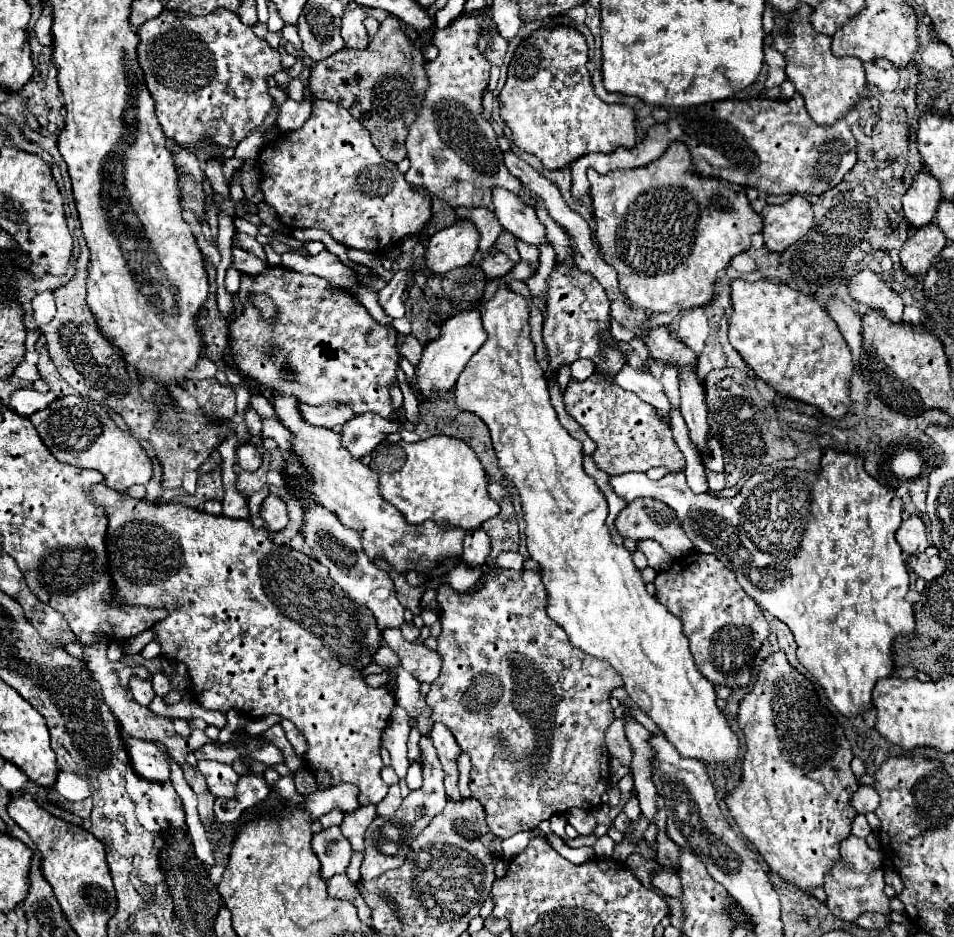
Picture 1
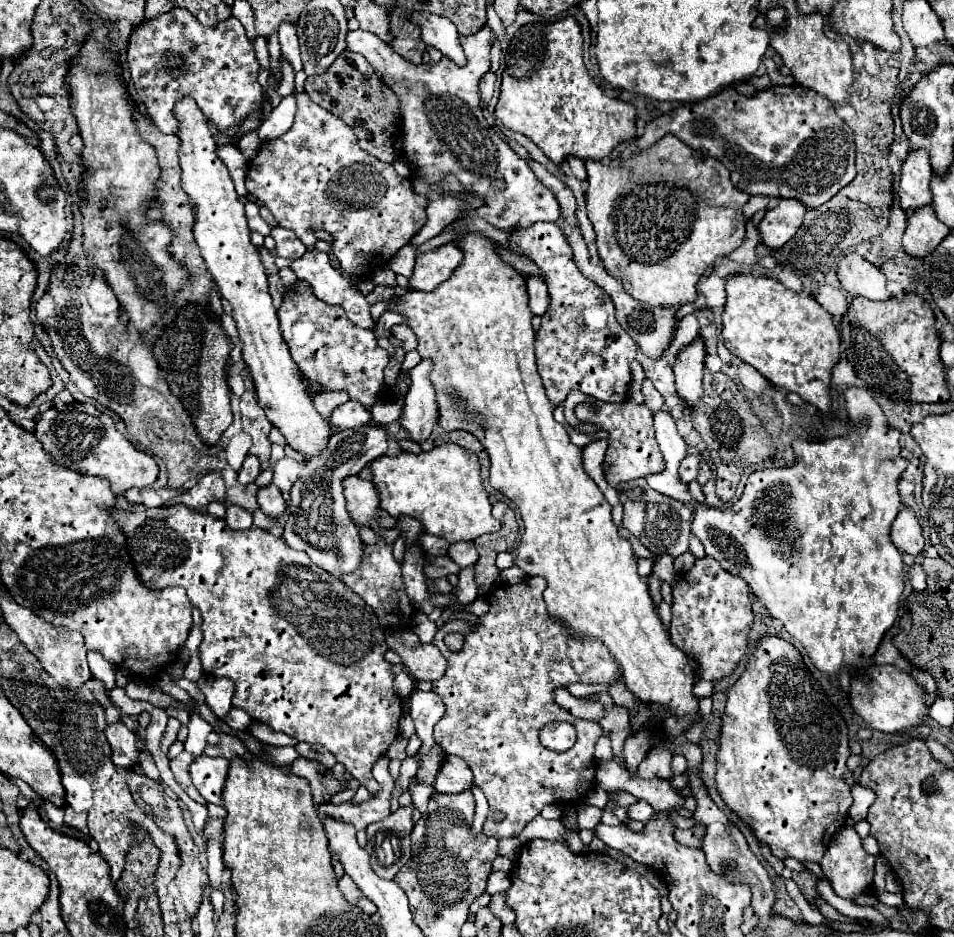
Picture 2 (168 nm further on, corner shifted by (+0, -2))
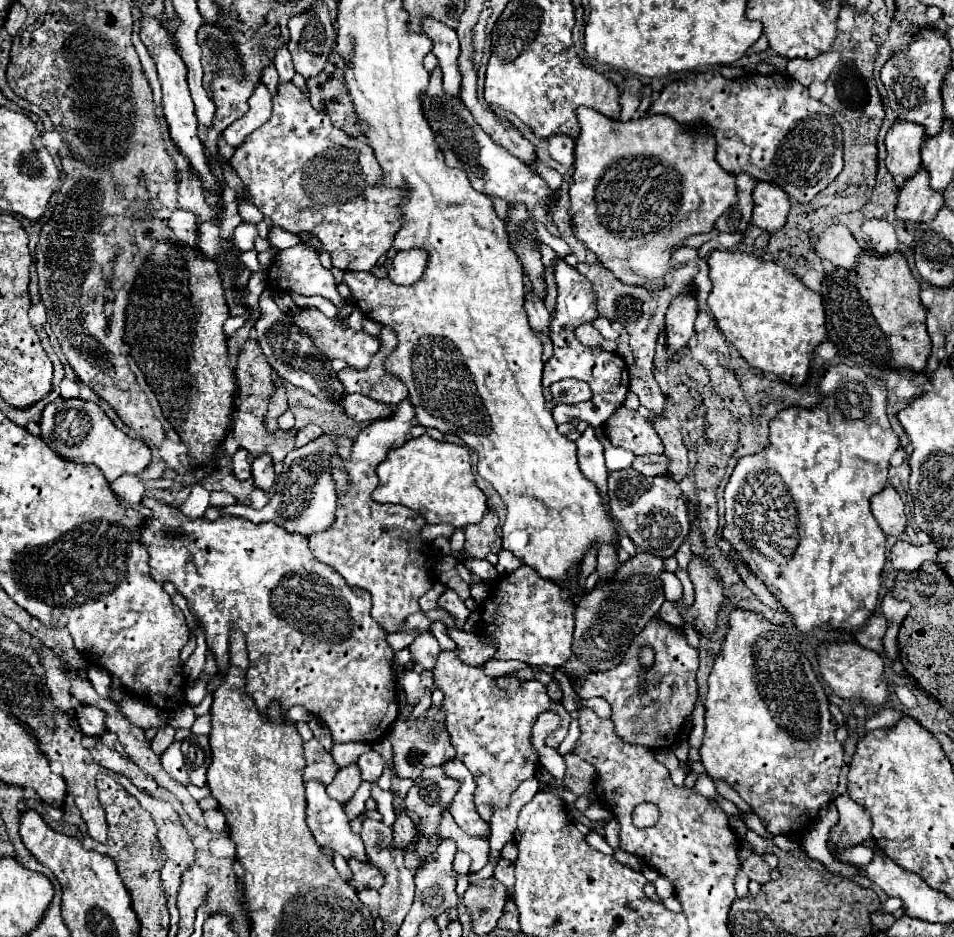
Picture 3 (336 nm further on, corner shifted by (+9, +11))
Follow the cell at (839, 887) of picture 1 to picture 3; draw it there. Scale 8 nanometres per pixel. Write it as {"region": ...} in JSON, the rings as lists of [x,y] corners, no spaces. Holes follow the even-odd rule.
{"region":[[[854,846],[854,848],[846,848],[846,850],[840,850],[838,852],[840,860],[848,862],[848,864],[856,864],[856,866],[862,866],[862,864],[868,864],[874,856],[874,850],[868,848],[868,846]]]}

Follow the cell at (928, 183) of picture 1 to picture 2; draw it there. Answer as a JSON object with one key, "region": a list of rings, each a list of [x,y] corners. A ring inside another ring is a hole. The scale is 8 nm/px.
{"region":[[[911,151],[901,167],[901,181],[899,181],[899,197],[901,209],[905,213],[913,213],[919,207],[931,205],[931,177],[933,169],[929,165],[927,151]]]}

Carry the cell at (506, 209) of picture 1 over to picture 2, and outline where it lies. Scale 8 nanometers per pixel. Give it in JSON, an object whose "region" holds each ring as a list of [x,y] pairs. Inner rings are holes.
{"region":[[[539,223],[531,225],[531,229],[509,229],[509,241],[541,269],[549,289],[551,303],[535,333],[535,353],[539,375],[553,407],[565,401],[571,389],[579,389],[599,401],[625,401],[637,345],[617,323],[611,297],[581,275],[571,245],[567,245],[567,239],[557,225]]]}

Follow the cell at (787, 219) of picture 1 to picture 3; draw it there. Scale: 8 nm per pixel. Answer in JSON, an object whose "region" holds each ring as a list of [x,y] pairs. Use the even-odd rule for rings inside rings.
{"region":[[[758,182],[754,192],[754,212],[752,212],[752,224],[766,230],[776,232],[786,224],[786,216],[790,210],[790,200],[782,188],[770,184],[770,182]]]}

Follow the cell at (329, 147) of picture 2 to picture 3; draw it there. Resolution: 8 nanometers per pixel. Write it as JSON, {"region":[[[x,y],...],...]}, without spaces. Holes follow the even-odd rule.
{"region":[[[292,82],[280,84],[274,96],[272,116],[260,128],[246,136],[236,148],[230,166],[236,170],[244,188],[248,190],[252,204],[272,220],[278,228],[302,234],[310,232],[322,244],[322,250],[330,254],[332,264],[340,270],[370,270],[382,254],[392,248],[394,234],[400,228],[402,212],[398,208],[402,200],[400,188],[378,186],[380,166],[372,148],[364,140],[356,140],[346,132],[330,124],[330,118],[316,112],[306,94],[302,94]]]}

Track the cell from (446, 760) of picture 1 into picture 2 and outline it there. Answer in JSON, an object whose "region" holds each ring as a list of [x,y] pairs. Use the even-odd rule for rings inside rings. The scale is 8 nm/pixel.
{"region":[[[449,755],[443,757],[443,769],[439,769],[435,779],[435,789],[439,793],[461,793],[473,783],[473,773],[467,769],[467,763],[461,757]]]}

